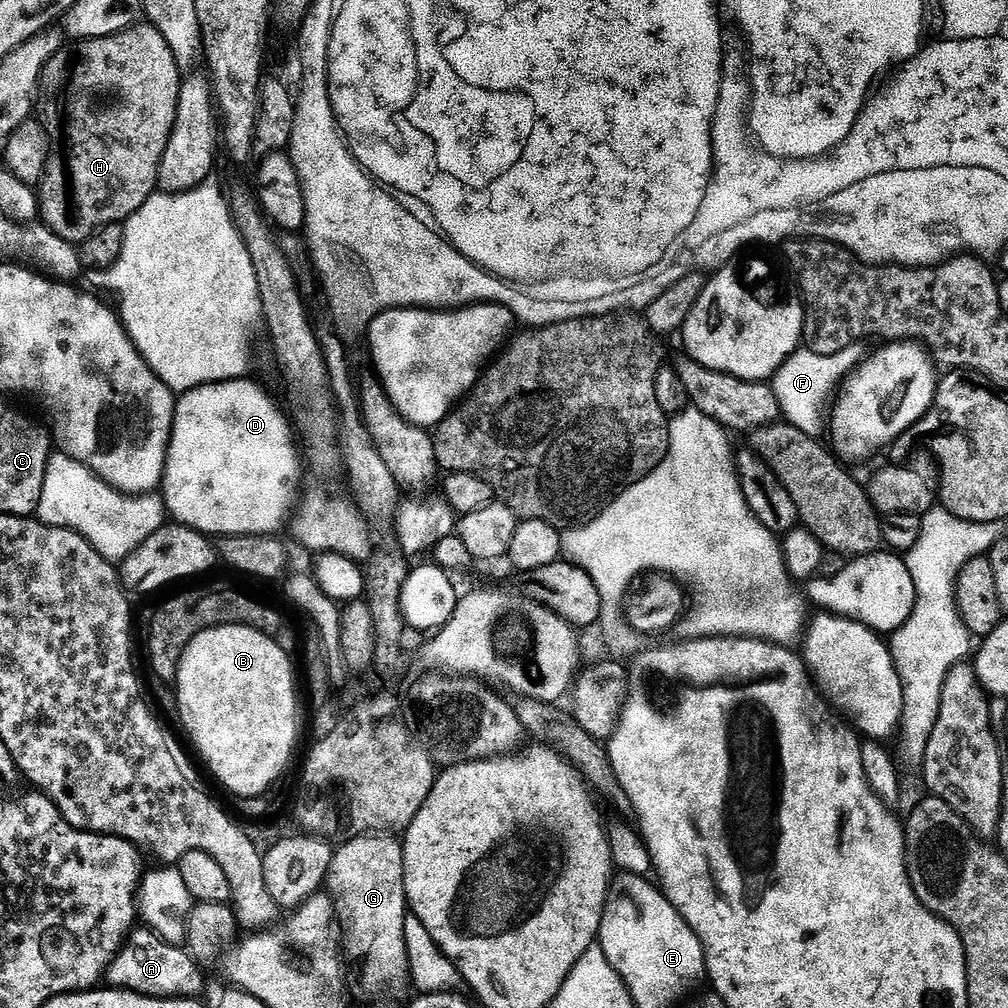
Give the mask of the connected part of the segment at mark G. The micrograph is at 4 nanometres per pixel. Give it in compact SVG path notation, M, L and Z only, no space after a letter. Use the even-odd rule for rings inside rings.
M365 834L359 836L353 836L348 840L349 844L344 844L341 848L337 847L335 849L334 855L332 857L332 871L330 873L330 884L340 891L340 896L338 895L338 904L344 912L348 915L348 924L346 920L346 932L352 935L352 940L356 943L356 948L358 951L364 955L364 973L360 976L360 984L364 987L364 992L368 995L368 998L381 997L387 986L390 983L397 980L398 977L404 974L404 971L408 966L408 955L409 951L409 940L407 938L407 932L410 929L410 909L408 906L408 899L406 898L406 890L404 889L404 845L395 835L392 834Z

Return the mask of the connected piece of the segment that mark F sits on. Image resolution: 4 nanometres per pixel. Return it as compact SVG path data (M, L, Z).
M863 343L851 344L846 346L846 350L829 356L814 354L807 350L793 352L770 380L780 403L783 419L810 437L823 437L824 411L828 408L828 399L836 387L837 389L841 387L840 379L850 377L864 363L866 359L864 348Z

